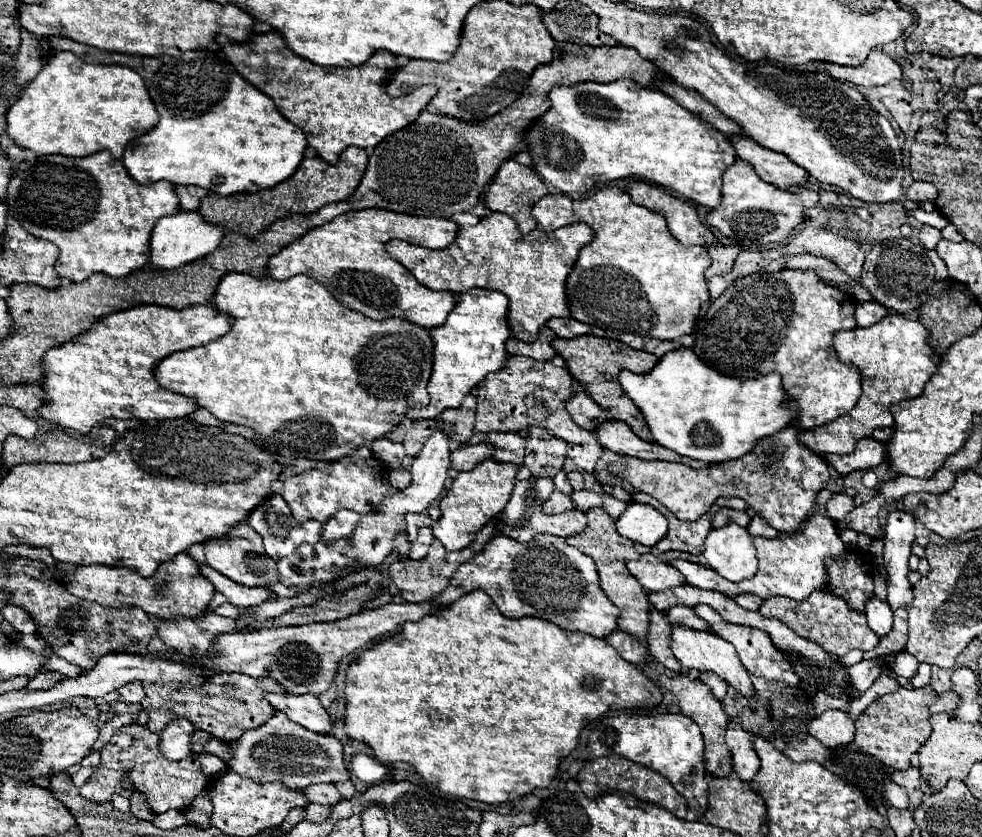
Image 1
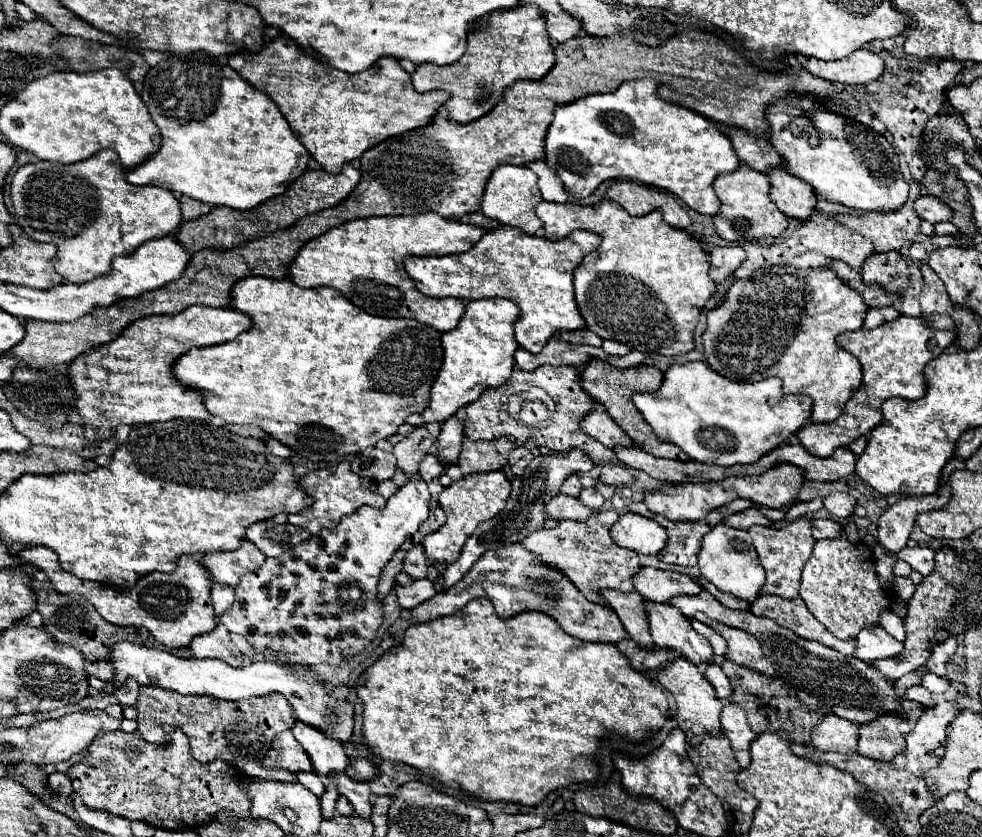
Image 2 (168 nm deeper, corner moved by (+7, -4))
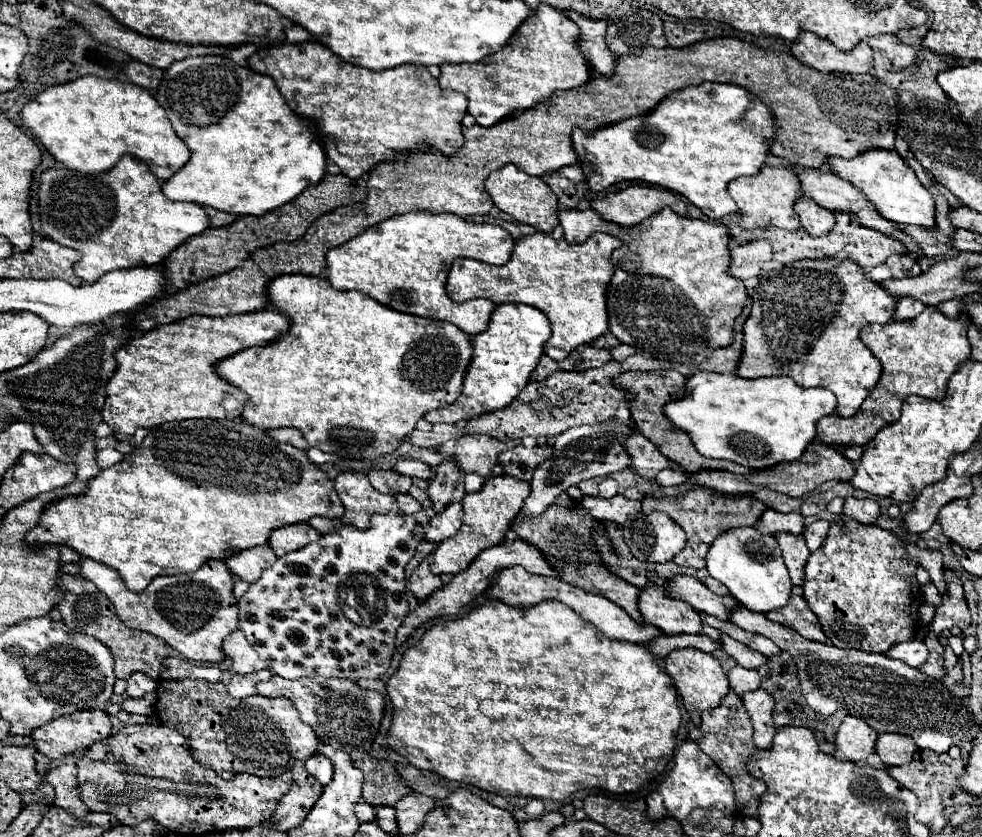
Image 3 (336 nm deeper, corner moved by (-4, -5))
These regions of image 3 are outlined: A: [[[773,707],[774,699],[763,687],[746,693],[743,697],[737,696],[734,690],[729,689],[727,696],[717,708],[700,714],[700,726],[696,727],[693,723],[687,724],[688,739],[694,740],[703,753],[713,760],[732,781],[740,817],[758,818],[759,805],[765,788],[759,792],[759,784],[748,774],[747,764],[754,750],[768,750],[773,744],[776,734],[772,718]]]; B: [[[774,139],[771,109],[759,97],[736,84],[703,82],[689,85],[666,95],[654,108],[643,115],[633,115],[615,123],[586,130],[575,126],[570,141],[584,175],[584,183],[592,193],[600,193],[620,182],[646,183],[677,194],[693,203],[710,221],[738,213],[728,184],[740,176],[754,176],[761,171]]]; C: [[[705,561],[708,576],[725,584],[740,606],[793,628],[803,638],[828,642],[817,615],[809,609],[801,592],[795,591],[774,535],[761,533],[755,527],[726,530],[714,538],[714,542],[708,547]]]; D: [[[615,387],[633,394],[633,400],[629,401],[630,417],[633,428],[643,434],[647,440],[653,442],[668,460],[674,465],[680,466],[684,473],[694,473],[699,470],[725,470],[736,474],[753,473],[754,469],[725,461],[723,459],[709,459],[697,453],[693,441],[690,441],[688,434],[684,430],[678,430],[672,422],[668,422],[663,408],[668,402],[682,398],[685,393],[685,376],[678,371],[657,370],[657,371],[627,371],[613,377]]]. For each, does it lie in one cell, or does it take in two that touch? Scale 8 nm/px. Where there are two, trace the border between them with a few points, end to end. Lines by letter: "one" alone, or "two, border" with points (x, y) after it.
A: two, border (741, 697), (742, 706), (752, 726), (752, 741), (756, 748)
B: one
C: two, border (795, 591), (782, 606), (764, 614)
D: one

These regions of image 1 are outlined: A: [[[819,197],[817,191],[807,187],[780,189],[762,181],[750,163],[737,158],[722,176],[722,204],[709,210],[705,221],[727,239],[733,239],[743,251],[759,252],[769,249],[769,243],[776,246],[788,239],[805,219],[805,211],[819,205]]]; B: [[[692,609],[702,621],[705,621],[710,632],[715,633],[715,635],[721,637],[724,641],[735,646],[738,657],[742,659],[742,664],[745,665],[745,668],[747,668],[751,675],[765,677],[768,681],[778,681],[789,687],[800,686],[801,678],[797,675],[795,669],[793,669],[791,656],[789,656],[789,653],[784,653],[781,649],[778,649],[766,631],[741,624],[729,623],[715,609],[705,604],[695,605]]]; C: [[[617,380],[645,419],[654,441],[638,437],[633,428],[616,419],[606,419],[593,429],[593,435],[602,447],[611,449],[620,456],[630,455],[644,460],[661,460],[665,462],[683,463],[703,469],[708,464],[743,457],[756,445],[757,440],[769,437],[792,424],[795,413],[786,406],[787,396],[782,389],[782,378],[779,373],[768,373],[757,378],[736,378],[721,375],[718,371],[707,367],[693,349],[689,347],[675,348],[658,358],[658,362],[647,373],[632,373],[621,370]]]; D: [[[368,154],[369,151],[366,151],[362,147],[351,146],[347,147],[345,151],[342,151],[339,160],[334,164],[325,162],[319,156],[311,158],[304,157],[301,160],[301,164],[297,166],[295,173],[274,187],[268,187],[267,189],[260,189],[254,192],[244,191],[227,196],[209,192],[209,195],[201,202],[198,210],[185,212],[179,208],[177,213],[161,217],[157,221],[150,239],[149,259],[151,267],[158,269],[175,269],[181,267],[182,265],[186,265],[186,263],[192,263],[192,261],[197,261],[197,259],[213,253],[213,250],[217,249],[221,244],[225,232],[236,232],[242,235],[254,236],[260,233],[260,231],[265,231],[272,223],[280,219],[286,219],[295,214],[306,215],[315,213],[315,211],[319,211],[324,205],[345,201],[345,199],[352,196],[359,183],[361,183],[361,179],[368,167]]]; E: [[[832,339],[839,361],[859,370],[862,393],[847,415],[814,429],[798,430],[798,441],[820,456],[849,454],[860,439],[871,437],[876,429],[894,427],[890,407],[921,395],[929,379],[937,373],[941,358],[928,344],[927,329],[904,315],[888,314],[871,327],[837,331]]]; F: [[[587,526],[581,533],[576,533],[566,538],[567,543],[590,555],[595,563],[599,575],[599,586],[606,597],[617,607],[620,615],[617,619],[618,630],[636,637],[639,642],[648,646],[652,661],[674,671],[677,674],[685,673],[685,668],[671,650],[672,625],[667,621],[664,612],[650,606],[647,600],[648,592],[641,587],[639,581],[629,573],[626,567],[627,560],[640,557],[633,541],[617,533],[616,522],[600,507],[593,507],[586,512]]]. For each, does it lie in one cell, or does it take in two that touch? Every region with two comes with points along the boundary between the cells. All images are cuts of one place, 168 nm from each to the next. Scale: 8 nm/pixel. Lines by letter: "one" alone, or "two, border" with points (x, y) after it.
A: one
B: one
C: two, border (653, 441), (666, 448), (670, 448), (682, 456), (701, 460), (707, 464)
D: two, border (198, 209), (198, 212), (207, 220), (221, 225), (226, 231)
E: one
F: two, border (650, 606), (649, 624), (645, 636), (646, 643)

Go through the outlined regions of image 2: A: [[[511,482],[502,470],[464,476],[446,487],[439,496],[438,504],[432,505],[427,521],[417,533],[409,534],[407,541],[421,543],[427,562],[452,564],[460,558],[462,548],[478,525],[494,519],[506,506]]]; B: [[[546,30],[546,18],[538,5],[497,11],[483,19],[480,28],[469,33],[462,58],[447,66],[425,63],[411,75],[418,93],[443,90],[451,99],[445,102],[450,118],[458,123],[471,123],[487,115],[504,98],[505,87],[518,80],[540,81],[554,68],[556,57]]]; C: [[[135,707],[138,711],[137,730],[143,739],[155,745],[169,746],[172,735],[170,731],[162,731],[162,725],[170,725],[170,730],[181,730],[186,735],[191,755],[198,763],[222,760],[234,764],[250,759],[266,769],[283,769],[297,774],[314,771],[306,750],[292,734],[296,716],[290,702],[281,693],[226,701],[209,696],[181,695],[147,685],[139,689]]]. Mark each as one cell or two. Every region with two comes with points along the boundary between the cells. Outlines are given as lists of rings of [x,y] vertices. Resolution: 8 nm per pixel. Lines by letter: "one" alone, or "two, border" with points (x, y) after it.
A: two, border (436, 504), (443, 510), (446, 520), (438, 528), (430, 532), (421, 542)
B: one
C: two, border (290, 730), (282, 730), (273, 739), (261, 764)

